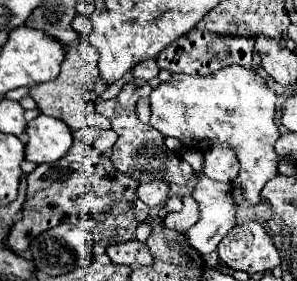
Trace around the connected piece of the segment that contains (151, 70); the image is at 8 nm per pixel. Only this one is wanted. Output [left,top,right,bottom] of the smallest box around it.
[132,59,158,81]

